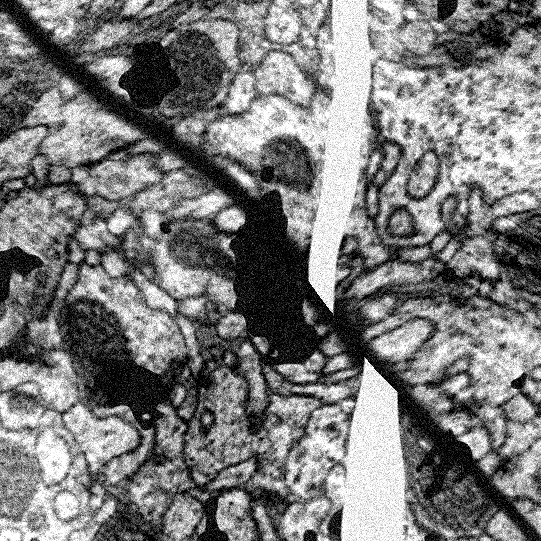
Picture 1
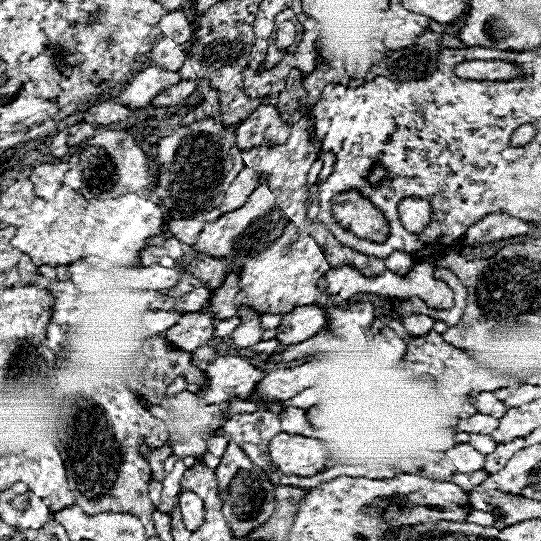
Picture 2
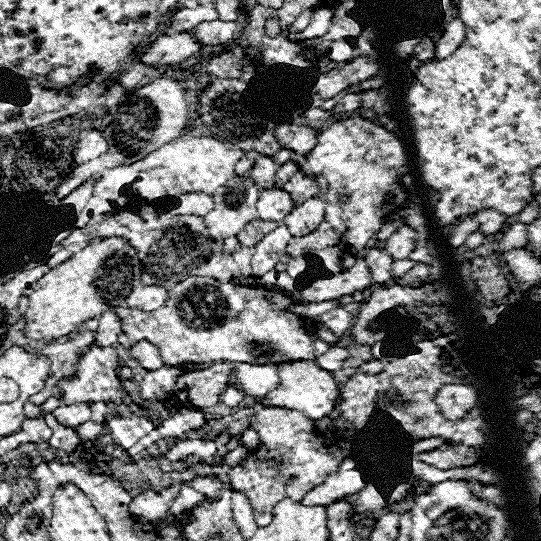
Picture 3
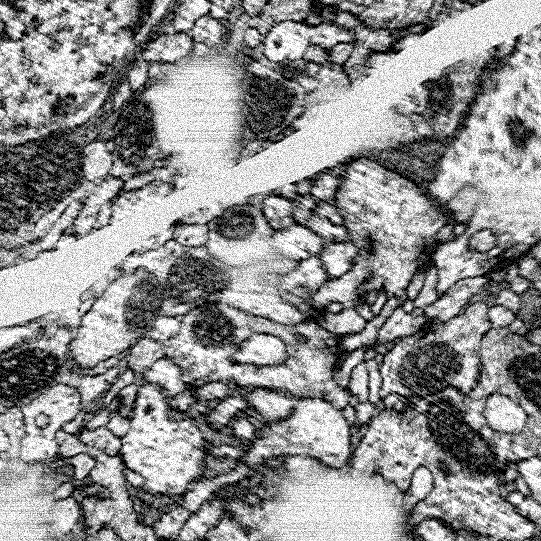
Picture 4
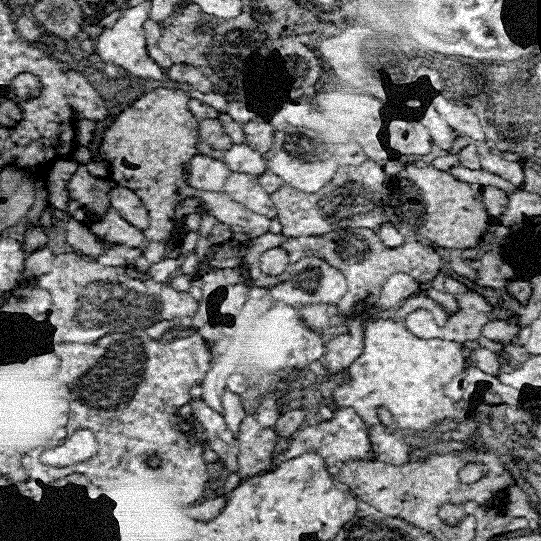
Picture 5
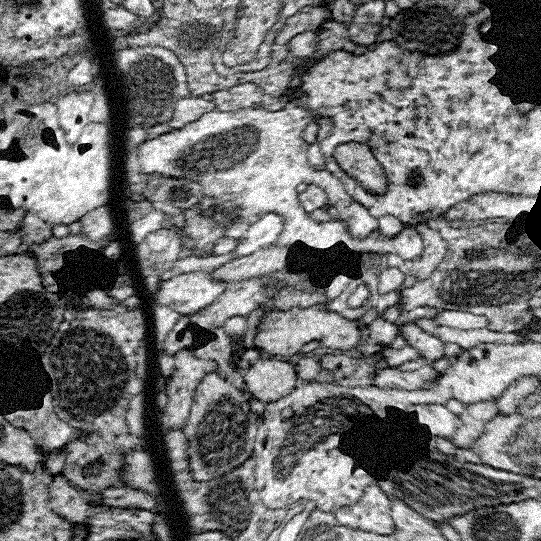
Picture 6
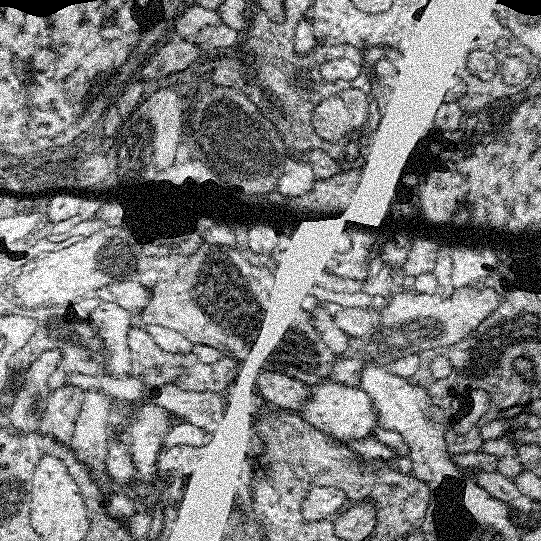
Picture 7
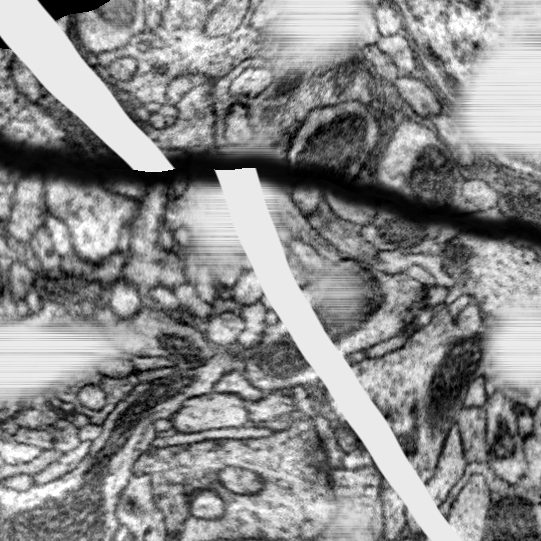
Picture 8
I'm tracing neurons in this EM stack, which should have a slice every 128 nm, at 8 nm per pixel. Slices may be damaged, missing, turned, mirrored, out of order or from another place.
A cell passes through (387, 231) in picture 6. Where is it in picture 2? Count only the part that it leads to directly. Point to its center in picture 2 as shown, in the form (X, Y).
(401, 264)

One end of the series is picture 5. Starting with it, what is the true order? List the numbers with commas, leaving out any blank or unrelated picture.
5, 4, 3, 7, 8, 1, 2, 6

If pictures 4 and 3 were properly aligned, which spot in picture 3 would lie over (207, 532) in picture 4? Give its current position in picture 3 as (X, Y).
(202, 500)

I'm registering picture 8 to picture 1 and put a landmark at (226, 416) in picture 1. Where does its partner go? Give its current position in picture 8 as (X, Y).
(277, 477)

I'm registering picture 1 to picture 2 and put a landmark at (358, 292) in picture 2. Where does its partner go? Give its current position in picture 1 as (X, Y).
(385, 296)

